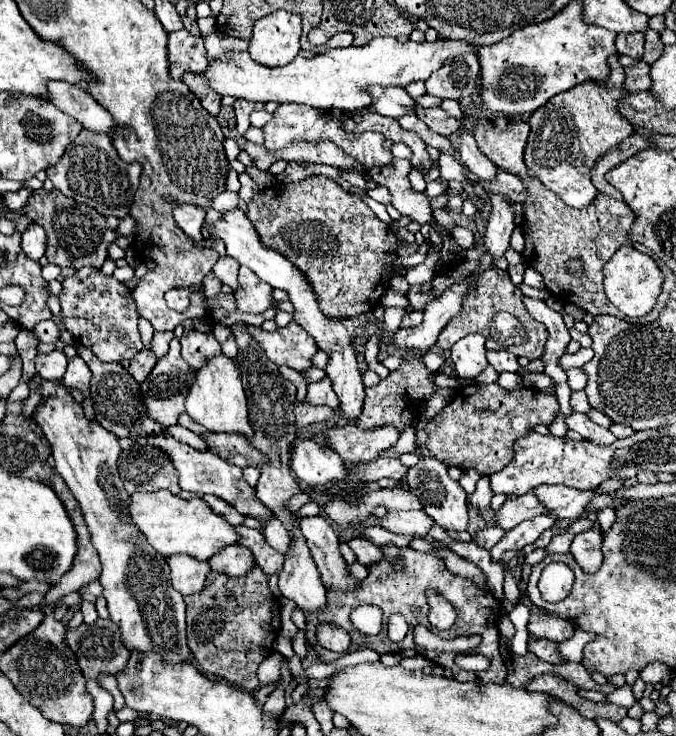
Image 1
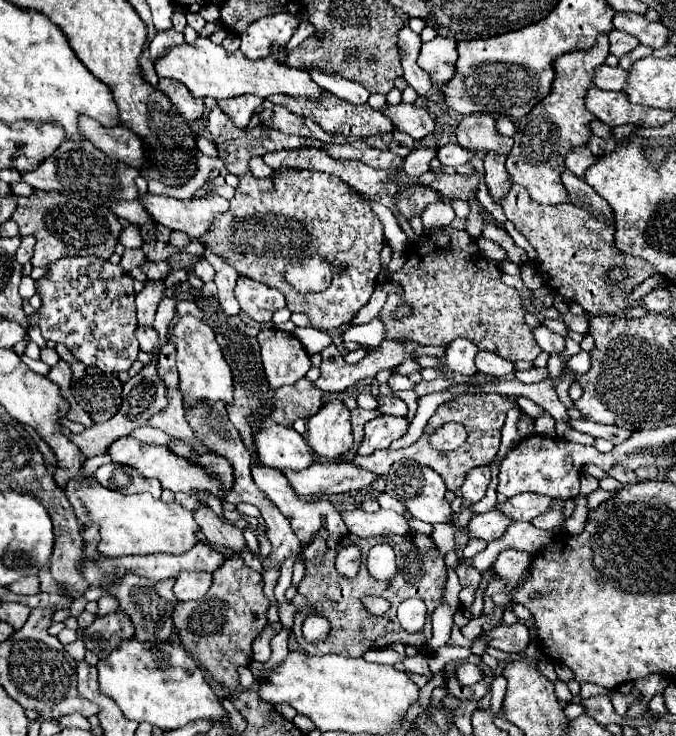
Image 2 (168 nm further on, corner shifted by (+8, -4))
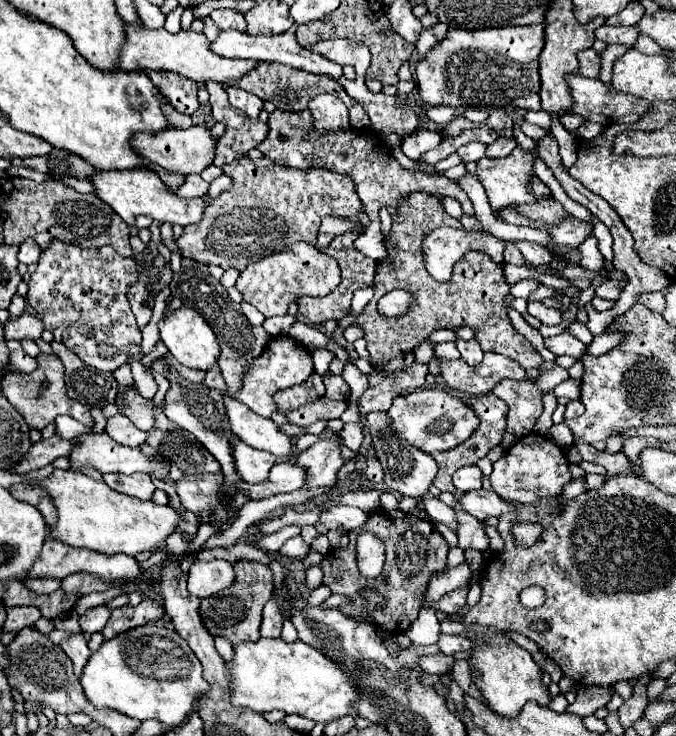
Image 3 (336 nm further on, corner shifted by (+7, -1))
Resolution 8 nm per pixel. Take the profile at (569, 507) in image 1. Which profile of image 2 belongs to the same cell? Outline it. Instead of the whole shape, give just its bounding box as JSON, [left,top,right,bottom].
[495,493,553,521]

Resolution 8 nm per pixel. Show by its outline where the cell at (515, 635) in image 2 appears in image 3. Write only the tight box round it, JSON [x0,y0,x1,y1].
[438,634,478,656]

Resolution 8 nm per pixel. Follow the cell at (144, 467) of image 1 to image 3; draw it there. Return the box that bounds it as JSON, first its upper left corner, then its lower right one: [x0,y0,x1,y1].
[104,474,156,500]

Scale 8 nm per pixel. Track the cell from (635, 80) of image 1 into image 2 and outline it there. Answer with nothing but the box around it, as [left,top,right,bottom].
[595,65,629,91]

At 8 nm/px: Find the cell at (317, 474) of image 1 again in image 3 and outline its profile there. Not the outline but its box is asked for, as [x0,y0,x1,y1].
[224,396,294,458]

